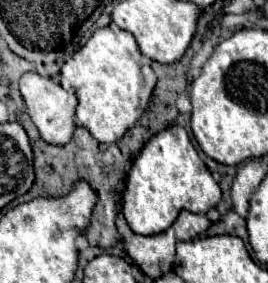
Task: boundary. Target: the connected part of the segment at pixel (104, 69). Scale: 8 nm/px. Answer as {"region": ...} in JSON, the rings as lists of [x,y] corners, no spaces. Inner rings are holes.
{"region":[[[110,24],[96,30],[90,40],[62,66],[60,84],[64,90],[72,88],[78,98],[78,124],[84,126],[98,142],[112,144],[120,140],[148,108],[148,100],[156,86],[156,74],[150,68],[150,62],[144,62],[142,66],[142,52],[134,36]]]}

